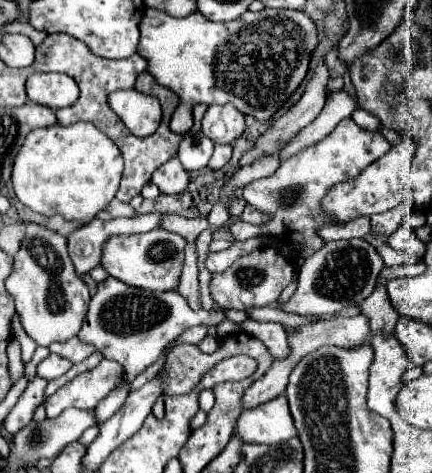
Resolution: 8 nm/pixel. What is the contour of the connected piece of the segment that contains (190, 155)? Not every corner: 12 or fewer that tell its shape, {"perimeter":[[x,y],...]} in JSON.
{"perimeter":[[203,132],[185,134],[177,158],[185,170],[201,170],[213,154]]}

